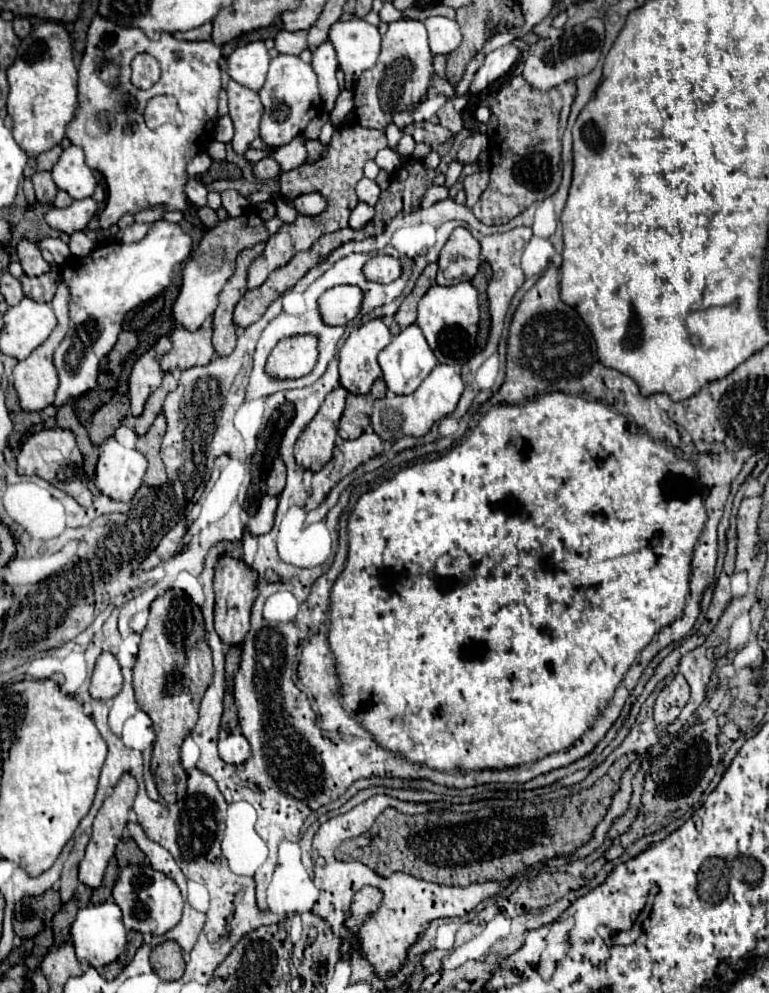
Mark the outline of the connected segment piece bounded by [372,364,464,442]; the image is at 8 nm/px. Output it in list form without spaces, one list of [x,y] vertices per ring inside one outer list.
[[[438,364],[430,376],[412,392],[412,394],[386,394],[382,400],[374,402],[374,412],[372,412],[372,428],[374,432],[388,442],[398,440],[400,436],[422,436],[426,434],[434,422],[442,420],[448,416],[464,390],[464,382],[460,374],[456,374],[454,366],[448,364]]]

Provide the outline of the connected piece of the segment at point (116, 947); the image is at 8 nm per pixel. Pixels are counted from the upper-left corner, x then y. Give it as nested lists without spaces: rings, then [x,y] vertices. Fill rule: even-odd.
[[[116,902],[88,904],[80,908],[70,932],[72,932],[72,942],[76,946],[78,960],[86,960],[94,968],[114,962],[126,948],[126,928],[122,924],[122,910]]]

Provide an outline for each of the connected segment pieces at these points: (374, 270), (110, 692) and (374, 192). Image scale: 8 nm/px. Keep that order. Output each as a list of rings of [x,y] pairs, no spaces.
[[[372,256],[364,266],[362,272],[366,276],[366,280],[370,282],[392,282],[394,278],[398,278],[398,274],[402,272],[402,264],[398,262],[398,258],[392,256]]]
[[[102,652],[100,658],[96,660],[94,672],[92,672],[92,684],[90,684],[90,694],[96,700],[110,700],[114,694],[122,690],[122,672],[120,664],[110,652]]]
[[[362,178],[362,180],[356,184],[356,194],[358,194],[358,198],[360,198],[362,202],[374,206],[374,204],[378,202],[378,198],[380,198],[380,188],[378,188],[378,184],[376,184],[374,180]]]

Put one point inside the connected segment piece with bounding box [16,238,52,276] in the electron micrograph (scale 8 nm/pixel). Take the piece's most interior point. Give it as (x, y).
(34, 265)

